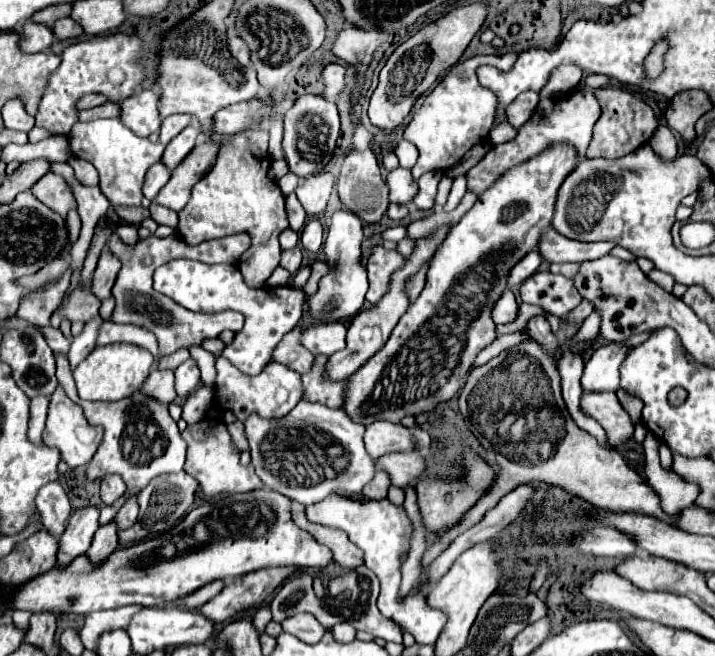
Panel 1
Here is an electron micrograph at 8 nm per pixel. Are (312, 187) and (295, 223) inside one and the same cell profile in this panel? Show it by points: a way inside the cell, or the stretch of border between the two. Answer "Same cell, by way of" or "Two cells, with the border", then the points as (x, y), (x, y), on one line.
Two cells, with the border (295, 193), (297, 195), (298, 201), (300, 201), (302, 207), (304, 207), (308, 217)

